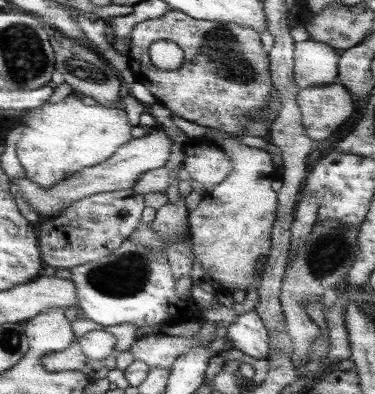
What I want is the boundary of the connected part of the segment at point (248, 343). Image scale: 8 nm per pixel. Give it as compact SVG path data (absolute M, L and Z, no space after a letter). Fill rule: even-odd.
M253 309L242 313L229 325L226 338L232 349L243 351L253 359L264 359L270 351L268 333L260 315Z

